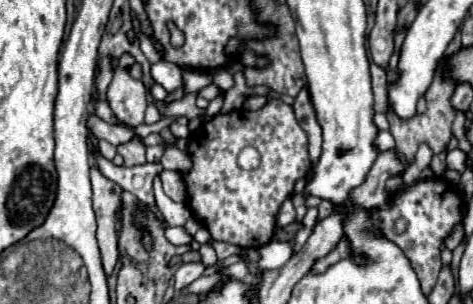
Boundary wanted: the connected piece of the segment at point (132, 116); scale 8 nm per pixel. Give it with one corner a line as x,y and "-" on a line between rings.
123,54
119,58
119,66
113,72
113,80
107,88
107,104
111,106
115,118
131,128
143,124
147,108
147,90
143,82
131,78
125,68
133,64
135,58
131,54

